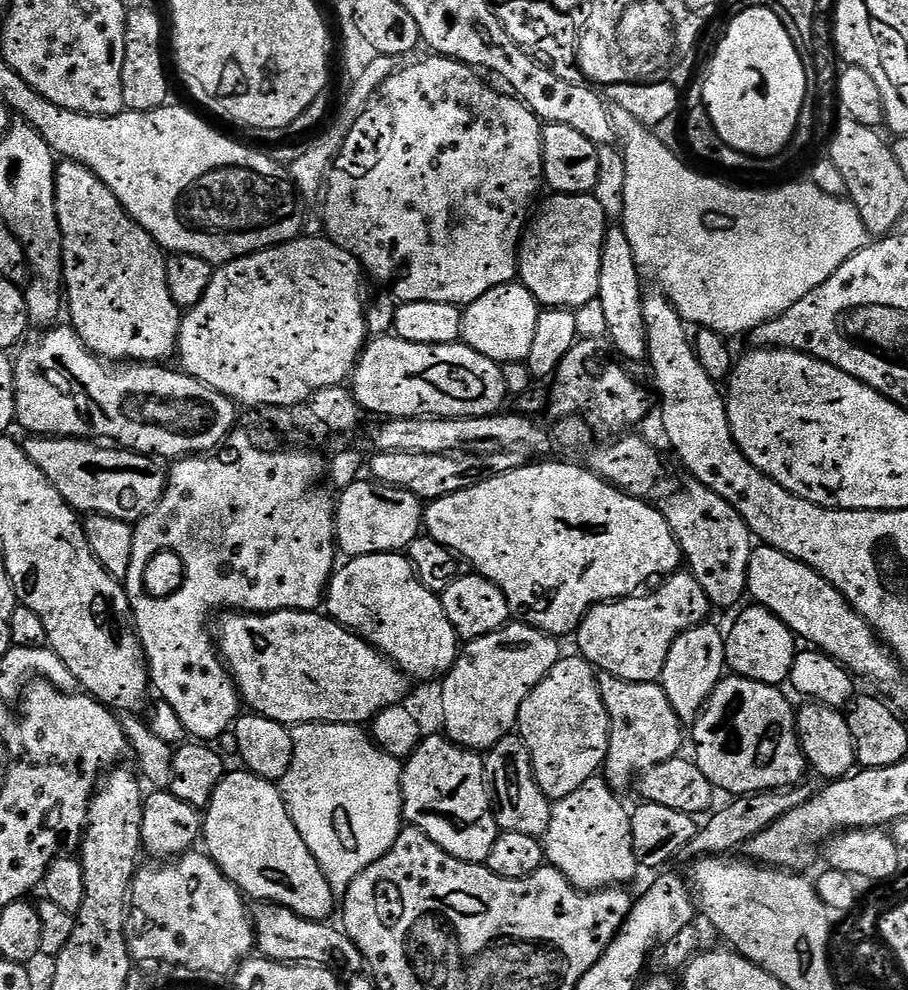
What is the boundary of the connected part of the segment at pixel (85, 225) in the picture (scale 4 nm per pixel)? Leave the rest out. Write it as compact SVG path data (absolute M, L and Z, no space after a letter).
M61 159L56 165L56 213L58 214L58 226L64 243L64 278L62 281L63 291L66 293L66 316L69 316L70 327L73 328L82 338L82 342L101 360L109 362L139 362L142 364L159 365L161 362L168 362L168 359L175 357L178 352L178 341L180 338L180 322L182 310L170 298L170 286L166 286L166 266L168 265L165 253L162 251L156 239L151 236L130 214L125 212L122 202L114 198L110 186L102 182L86 166L76 164L72 160Z

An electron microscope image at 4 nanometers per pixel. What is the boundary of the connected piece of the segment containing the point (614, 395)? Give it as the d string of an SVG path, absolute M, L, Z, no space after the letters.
M577 339L556 371L556 385L550 388L550 412L556 416L572 416L568 418L576 418L581 412L590 423L616 432L612 434L635 429L632 427L642 423L651 408L653 411L654 400L623 367L627 368L614 355L607 339Z

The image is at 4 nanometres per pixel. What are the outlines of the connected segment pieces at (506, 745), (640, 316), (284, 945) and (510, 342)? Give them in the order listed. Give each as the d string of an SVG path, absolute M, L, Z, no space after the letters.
M518 734L507 736L502 738L502 742L498 742L488 749L484 756L484 778L488 782L488 791L492 798L492 811L496 814L497 829L500 832L513 832L514 834L543 838L550 826L553 801L549 800L546 794L542 794L542 790L534 778L530 750L521 736Z
M609 227L602 246L602 271L598 274L598 294L606 317L607 339L621 361L648 359L648 323L644 317L646 287L640 281L642 270L636 265L634 246L626 238L623 227Z
M260 906L254 912L255 947L265 960L279 964L311 964L317 968L330 968L337 973L360 974L366 965L358 946L345 934L343 927L323 920L307 920L294 910L279 906Z
M513 282L494 286L494 290L486 290L482 298L463 309L463 343L501 366L527 361L530 346L534 346L534 334L538 330L541 311L542 305L536 301L534 294L530 294L530 290L526 290L524 284Z

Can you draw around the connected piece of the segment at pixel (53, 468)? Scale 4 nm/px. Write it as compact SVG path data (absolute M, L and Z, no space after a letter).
M29 435L23 441L24 453L46 474L46 478L62 494L62 498L80 514L105 516L125 520L127 524L135 525L146 514L158 506L162 498L168 478L165 469L160 469L155 459L151 456L141 456L138 452L129 452L119 446L105 446L100 442L93 442L85 438L76 440L72 436L34 436Z

